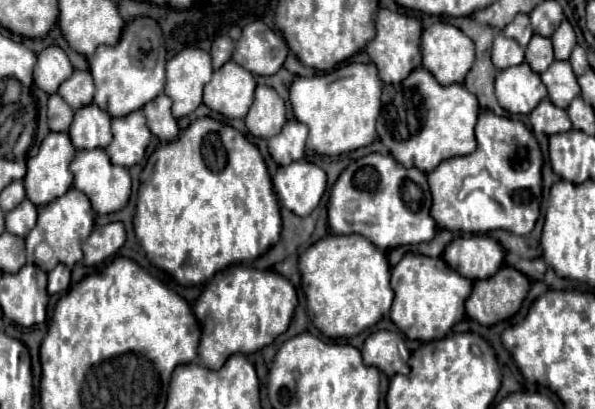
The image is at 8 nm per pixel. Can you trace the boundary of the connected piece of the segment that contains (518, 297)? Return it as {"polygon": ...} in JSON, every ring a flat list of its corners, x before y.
{"polygon":[[503,265,493,277,475,281,469,301,465,301,467,317,481,325,495,325,515,315,527,297,531,281,517,269]]}

